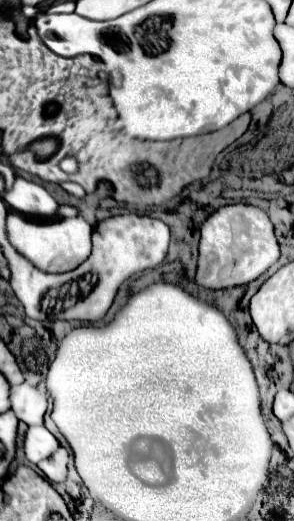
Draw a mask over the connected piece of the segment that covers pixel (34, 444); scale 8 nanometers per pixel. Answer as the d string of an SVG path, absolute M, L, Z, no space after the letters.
M42 425L42 427L28 427L26 439L24 439L24 451L30 463L38 463L46 457L50 457L58 449L56 437Z

